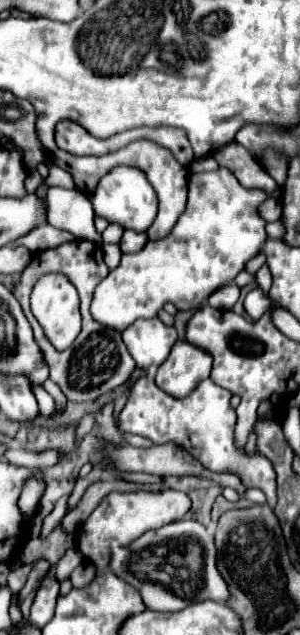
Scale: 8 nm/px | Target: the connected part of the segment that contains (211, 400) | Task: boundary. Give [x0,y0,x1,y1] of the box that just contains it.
[119,372,277,508]

